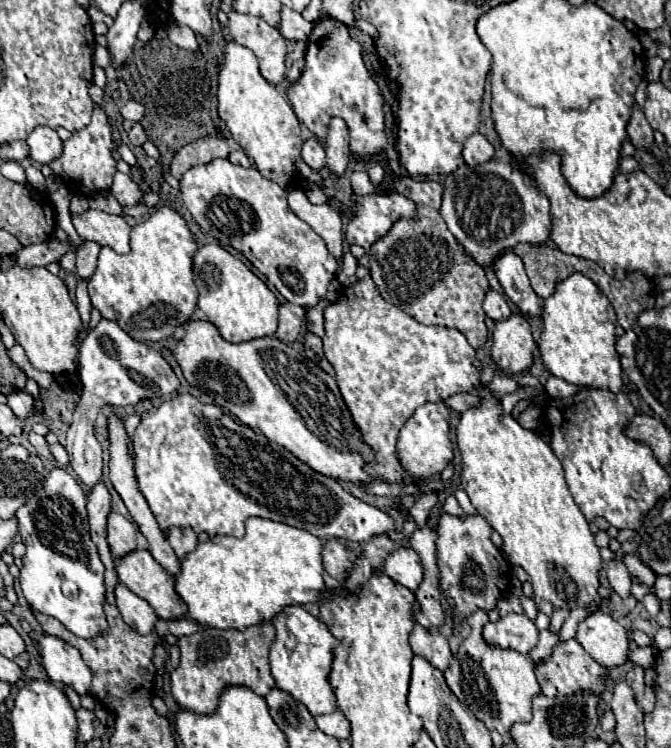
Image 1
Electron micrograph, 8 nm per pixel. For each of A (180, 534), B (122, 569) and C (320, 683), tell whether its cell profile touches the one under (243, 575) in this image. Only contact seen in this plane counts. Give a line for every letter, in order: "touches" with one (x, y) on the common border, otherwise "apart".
A: touches (190, 552)
B: touches (179, 596)
C: touches (287, 607)

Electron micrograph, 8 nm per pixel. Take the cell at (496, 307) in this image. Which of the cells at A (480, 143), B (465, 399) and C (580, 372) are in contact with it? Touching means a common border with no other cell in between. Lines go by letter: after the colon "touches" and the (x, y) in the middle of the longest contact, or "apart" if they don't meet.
A: apart
B: apart
C: apart

